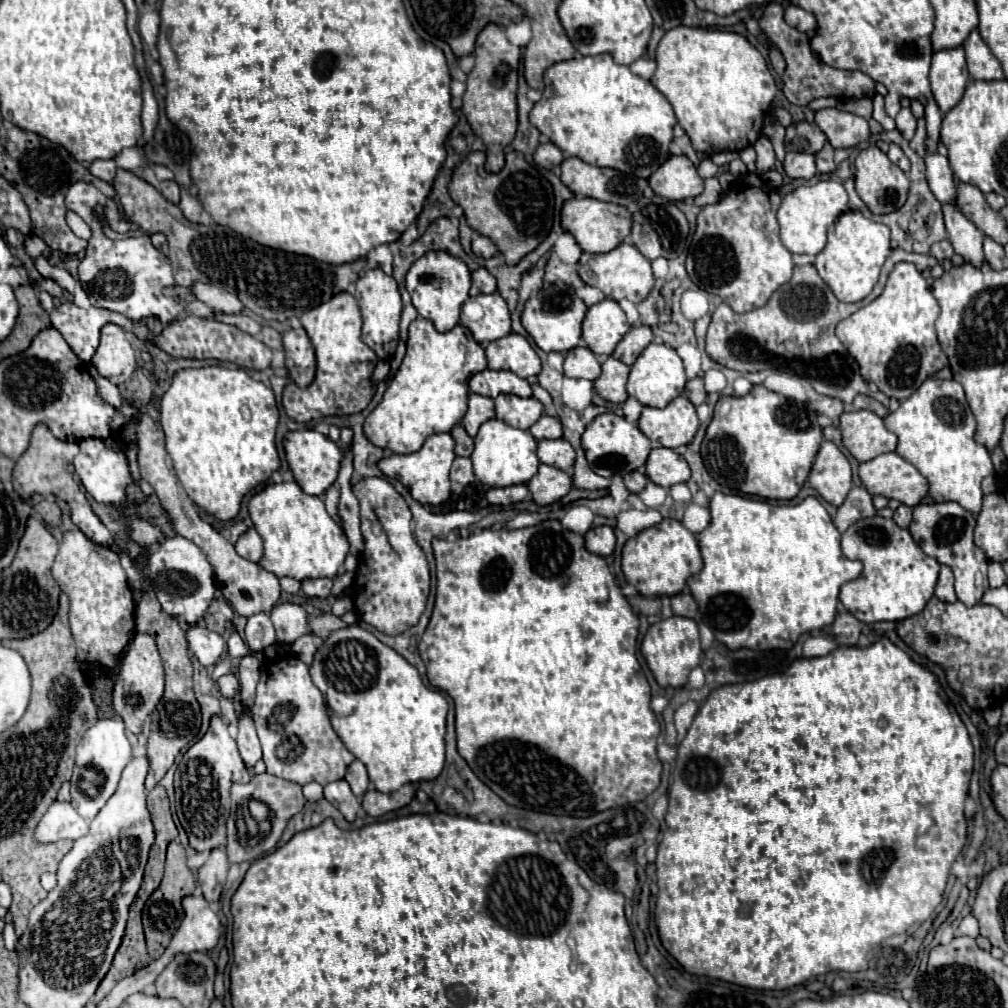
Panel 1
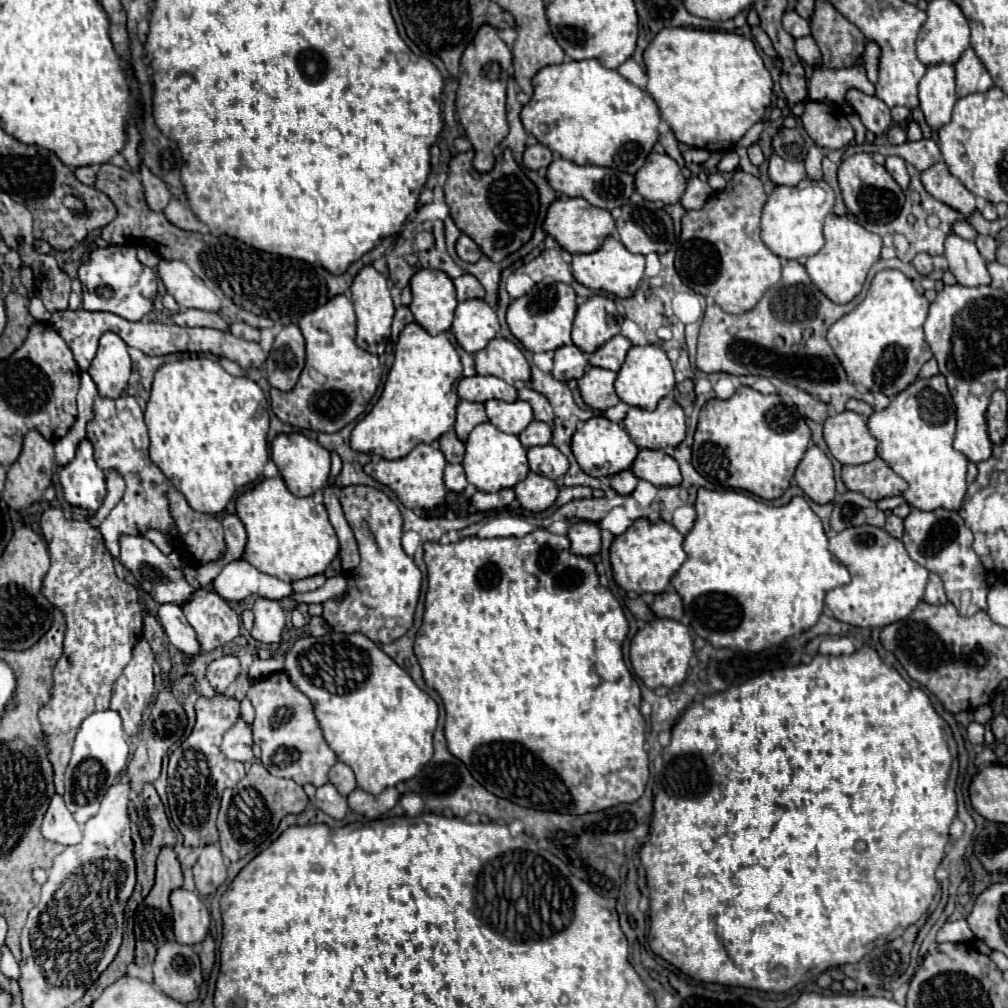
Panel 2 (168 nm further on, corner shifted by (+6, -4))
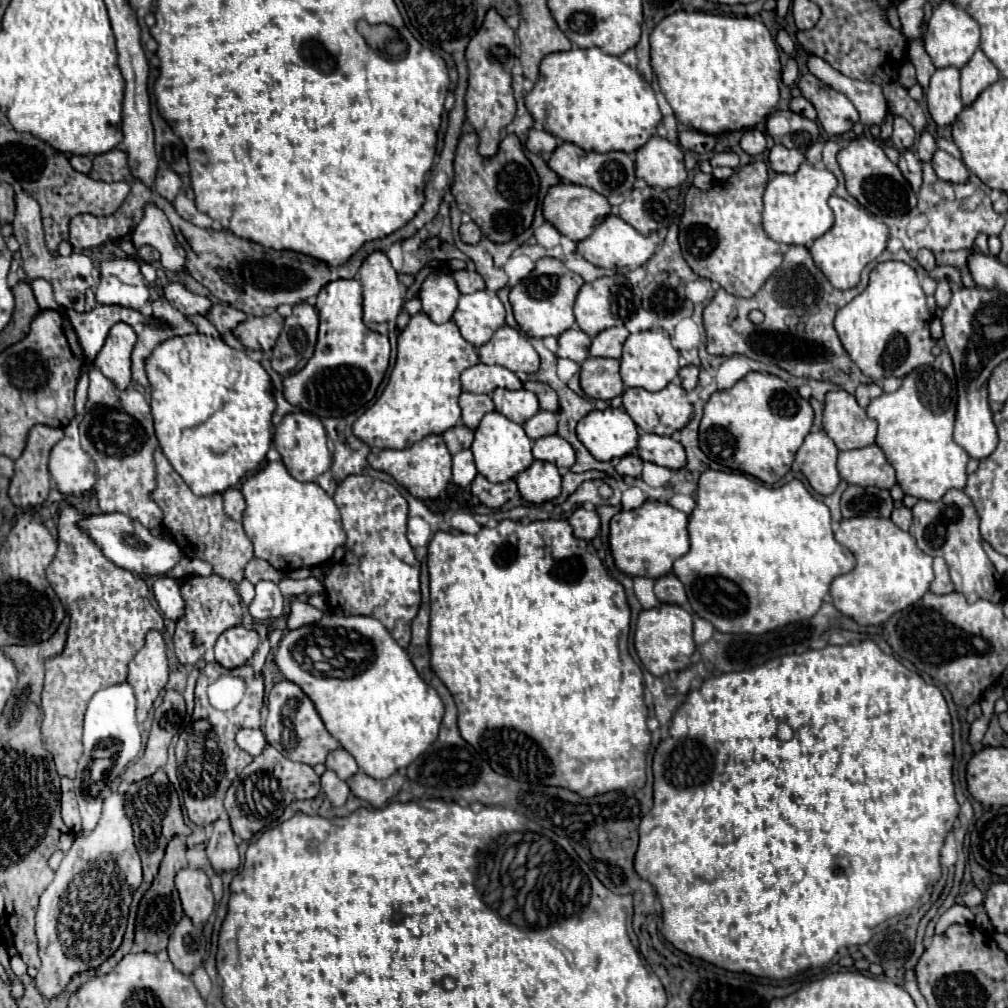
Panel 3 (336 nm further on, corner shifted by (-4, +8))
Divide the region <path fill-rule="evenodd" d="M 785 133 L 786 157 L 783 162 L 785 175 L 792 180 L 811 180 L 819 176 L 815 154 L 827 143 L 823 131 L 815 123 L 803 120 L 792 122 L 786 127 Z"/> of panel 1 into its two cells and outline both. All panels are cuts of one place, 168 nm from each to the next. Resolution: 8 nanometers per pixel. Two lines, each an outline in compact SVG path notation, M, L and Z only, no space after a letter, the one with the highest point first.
M807 120L792 122L786 127L785 133L786 152L804 152L815 155L827 143L823 131L815 123L809 123Z
M786 152L783 162L785 175L792 180L806 179L811 180L819 176L817 171L815 155L804 152Z

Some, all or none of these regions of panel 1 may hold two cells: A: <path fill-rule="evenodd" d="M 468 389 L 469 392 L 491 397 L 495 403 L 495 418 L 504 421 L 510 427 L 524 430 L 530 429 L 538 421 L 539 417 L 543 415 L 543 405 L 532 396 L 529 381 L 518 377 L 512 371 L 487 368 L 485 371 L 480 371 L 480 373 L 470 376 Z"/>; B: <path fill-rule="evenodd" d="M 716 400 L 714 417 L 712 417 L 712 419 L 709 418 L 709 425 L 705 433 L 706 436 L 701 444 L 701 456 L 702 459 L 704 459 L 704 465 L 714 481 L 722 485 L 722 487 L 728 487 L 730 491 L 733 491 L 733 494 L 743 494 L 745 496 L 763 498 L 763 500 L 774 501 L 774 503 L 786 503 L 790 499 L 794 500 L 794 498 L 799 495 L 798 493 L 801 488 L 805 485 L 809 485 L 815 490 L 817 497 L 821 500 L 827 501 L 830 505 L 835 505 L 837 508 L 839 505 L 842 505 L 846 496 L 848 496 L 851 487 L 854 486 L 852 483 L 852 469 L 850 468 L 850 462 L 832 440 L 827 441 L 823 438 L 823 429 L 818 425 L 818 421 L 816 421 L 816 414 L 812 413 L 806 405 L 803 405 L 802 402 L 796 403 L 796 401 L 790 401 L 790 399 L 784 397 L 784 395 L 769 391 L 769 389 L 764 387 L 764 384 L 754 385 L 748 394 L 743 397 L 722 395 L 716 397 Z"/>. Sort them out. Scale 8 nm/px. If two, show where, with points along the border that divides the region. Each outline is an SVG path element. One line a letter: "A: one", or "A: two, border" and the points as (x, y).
A: two, border (531, 396), (523, 397), (517, 394), (500, 393), (493, 399)
B: two, border (824, 439), (815, 453), (806, 477), (806, 484)

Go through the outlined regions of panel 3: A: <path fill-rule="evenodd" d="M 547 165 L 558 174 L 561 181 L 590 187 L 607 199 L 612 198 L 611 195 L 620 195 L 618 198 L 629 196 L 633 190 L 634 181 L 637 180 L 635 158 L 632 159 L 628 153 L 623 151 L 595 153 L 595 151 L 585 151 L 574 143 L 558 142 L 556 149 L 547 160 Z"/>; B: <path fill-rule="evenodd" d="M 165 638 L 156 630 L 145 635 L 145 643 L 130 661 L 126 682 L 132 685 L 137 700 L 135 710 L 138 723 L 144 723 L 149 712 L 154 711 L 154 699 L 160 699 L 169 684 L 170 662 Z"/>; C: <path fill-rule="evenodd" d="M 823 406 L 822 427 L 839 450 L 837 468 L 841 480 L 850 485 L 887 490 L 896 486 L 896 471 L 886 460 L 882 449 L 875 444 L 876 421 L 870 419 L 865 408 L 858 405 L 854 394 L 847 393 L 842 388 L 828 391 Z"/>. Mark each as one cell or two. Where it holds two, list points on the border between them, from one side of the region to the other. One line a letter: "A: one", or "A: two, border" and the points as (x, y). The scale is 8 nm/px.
A: one
B: one
C: two, border (874, 444), (856, 448), (839, 451)

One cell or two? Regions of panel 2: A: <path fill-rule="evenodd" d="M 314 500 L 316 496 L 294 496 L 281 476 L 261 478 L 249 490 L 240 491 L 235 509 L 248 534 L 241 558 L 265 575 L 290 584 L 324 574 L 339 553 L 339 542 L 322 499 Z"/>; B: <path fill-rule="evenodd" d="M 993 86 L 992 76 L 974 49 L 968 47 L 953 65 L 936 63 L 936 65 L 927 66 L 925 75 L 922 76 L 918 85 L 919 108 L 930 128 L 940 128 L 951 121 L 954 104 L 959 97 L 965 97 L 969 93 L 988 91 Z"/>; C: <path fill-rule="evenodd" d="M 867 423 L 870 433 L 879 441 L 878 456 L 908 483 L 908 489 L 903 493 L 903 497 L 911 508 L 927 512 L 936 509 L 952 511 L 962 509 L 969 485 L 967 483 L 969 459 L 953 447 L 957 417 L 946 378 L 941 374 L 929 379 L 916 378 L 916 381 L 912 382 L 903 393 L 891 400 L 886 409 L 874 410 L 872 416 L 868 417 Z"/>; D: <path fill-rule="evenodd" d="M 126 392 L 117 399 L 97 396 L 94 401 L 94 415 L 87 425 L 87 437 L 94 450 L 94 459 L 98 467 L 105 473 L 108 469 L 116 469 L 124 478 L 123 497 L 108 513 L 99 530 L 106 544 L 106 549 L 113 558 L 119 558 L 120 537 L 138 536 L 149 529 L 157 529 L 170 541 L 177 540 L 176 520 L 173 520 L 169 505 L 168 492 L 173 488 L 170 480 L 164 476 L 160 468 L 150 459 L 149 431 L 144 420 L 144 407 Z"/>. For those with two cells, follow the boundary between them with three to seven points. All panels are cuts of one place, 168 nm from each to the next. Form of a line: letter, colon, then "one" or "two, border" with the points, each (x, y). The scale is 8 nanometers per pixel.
A: one
B: two, border (953, 65), (954, 89), (958, 98)
C: one
D: one

